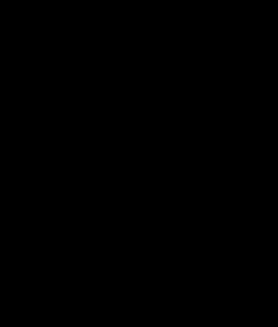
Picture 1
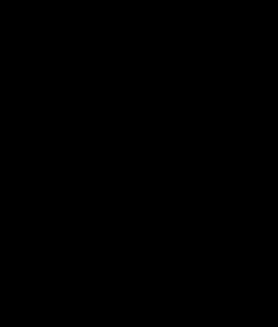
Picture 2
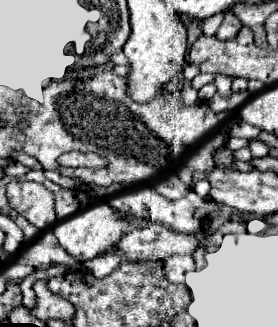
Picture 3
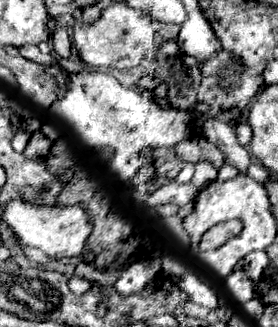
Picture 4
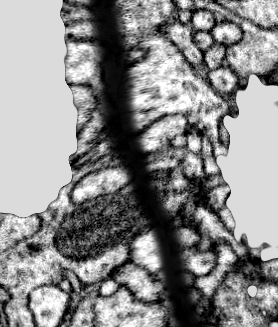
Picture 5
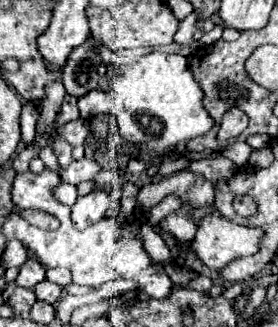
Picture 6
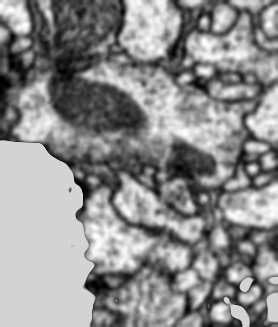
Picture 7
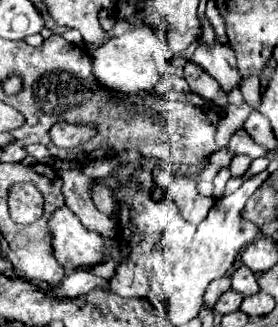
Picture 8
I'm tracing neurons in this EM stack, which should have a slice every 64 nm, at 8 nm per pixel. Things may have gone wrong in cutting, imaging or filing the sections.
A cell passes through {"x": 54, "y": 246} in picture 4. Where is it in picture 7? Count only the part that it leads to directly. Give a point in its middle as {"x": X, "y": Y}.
{"x": 103, "y": 243}

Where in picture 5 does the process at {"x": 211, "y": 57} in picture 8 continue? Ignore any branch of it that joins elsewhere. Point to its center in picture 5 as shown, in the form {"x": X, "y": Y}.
{"x": 199, "y": 262}

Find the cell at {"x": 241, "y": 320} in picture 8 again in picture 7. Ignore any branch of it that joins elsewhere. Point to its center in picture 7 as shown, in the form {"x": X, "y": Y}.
{"x": 221, "y": 313}

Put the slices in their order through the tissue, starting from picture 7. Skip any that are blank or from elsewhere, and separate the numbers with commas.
7, 3, 5, 8, 6, 4

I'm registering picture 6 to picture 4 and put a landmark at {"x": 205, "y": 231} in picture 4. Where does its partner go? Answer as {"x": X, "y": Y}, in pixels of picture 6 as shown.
{"x": 58, "y": 213}

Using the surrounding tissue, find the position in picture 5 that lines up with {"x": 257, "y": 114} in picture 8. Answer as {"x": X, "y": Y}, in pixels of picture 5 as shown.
{"x": 216, "y": 215}

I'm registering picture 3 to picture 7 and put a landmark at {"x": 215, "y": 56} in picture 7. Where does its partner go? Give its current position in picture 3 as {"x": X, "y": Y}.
{"x": 220, "y": 64}

